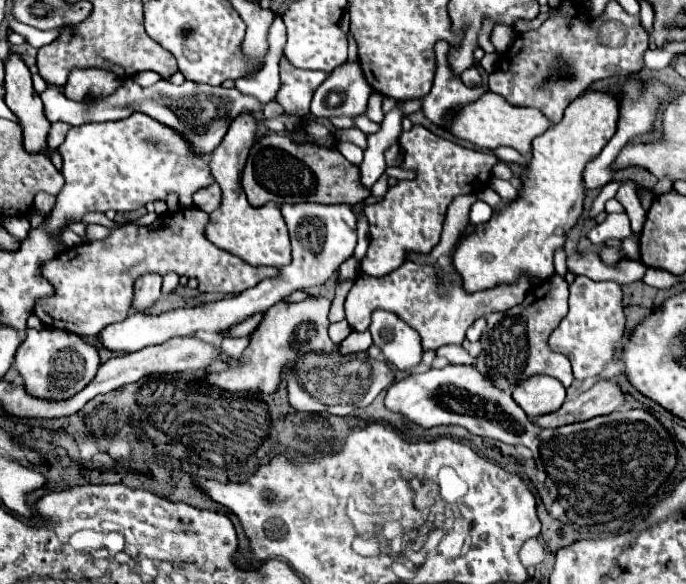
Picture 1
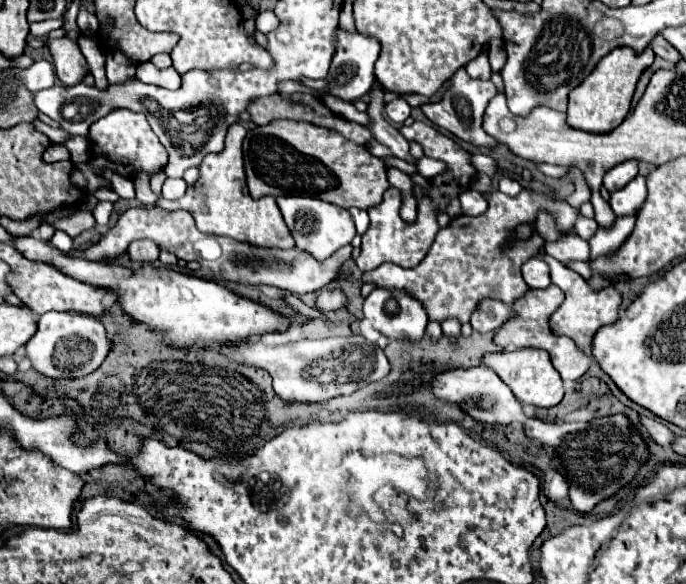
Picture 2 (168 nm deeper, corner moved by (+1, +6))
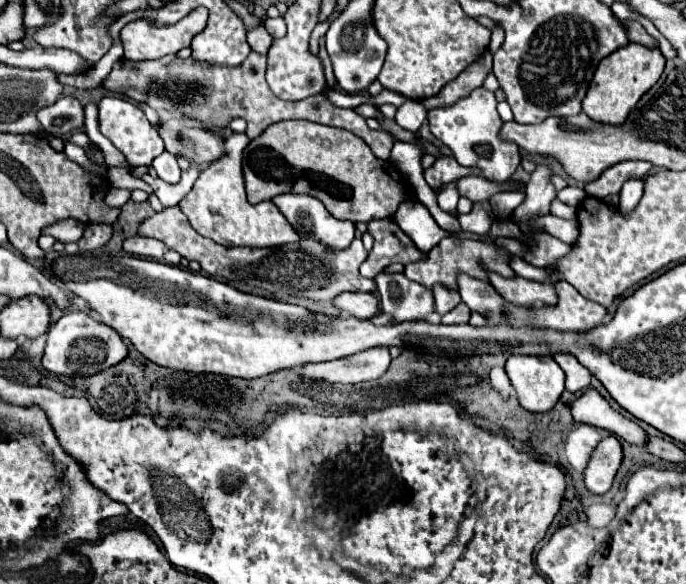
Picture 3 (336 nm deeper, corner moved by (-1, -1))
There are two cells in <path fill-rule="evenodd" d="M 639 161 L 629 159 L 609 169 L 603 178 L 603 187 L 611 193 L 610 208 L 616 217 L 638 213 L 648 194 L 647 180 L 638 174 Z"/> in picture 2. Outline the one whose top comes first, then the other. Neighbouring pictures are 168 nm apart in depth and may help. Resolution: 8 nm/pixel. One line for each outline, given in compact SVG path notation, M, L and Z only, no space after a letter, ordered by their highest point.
M629 159L629 161L624 161L624 163L612 167L604 175L603 187L611 194L614 191L619 191L619 189L628 185L628 182L638 175L638 164L639 161Z
M638 174L628 185L614 191L610 197L610 208L616 217L632 216L638 213L640 207L646 201L648 194L647 180L643 175Z

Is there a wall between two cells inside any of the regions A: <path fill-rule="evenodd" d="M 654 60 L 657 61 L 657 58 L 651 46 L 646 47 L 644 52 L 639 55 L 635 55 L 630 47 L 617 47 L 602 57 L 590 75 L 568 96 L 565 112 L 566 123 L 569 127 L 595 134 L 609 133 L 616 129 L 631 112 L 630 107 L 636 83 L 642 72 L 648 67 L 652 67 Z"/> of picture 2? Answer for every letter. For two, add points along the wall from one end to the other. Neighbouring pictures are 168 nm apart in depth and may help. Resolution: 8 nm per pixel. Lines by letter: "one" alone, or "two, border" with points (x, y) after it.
A: one

